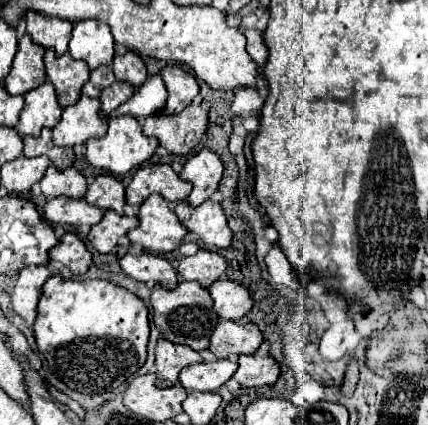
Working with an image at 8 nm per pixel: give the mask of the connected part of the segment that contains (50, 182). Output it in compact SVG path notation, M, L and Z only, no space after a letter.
M49 166L45 176L39 182L41 194L45 198L57 198L57 196L71 196L71 198L83 198L87 190L85 176L77 172L73 166L65 170L57 170L55 166Z

